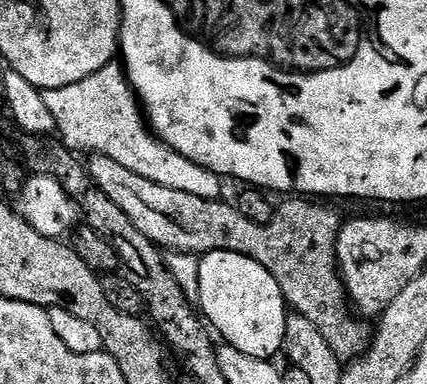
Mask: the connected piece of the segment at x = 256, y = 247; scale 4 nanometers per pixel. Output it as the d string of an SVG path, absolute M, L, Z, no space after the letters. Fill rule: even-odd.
M93 154L88 157L87 167L93 187L103 190L158 248L190 254L227 250L255 258L255 262L279 282L286 305L296 315L305 316L307 322L319 326L319 334L327 338L327 346L335 350L341 361L356 362L368 352L373 332L364 319L355 315L337 266L336 247L343 217L328 208L325 205L328 203L289 198L278 207L277 217L271 223L256 224L251 218L243 218L232 203L225 204L224 199L195 198L195 194L183 194L183 190L167 190L167 186L159 186L159 182L151 182L127 170L127 166L115 162L115 158Z

